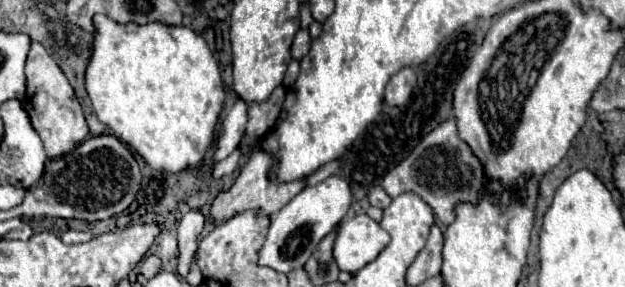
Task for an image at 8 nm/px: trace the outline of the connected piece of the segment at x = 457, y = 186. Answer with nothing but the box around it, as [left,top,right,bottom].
[381,119,483,225]

